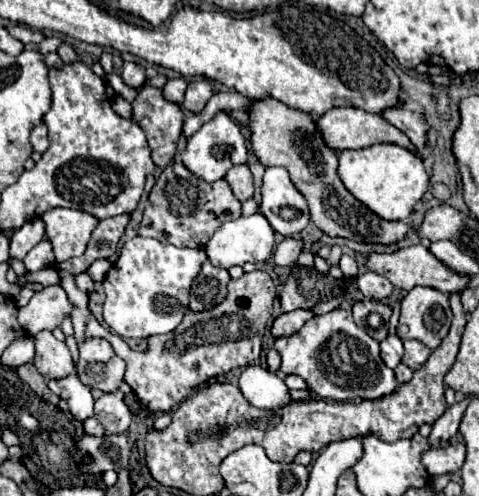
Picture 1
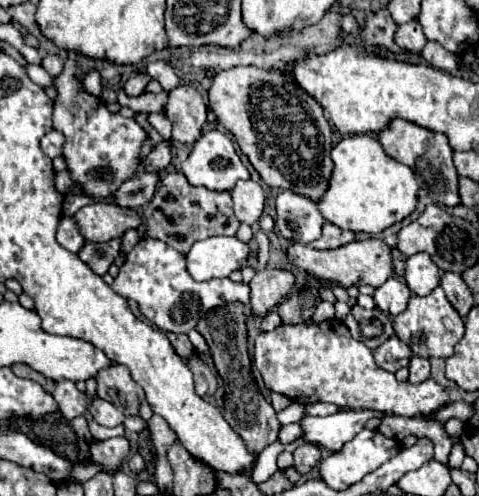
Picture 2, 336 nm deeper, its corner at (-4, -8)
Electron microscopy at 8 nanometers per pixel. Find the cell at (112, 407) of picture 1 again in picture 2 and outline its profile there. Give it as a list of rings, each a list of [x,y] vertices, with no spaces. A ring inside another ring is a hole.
[[[87,380],[85,384],[87,384],[87,396],[91,396],[89,412],[93,414],[93,420],[97,424],[109,426],[109,428],[123,424],[123,420],[125,420],[123,412],[119,408],[115,408],[111,402],[105,402],[105,400],[101,400],[97,396],[97,392],[95,392],[95,380]]]

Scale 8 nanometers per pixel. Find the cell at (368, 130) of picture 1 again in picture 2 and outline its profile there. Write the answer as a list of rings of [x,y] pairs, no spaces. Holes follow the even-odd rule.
[[[393,120],[391,128],[383,130],[379,134],[379,142],[383,144],[383,150],[395,158],[397,162],[409,166],[423,190],[443,206],[459,206],[459,174],[453,166],[453,148],[449,146],[449,140],[445,134],[431,132],[427,128],[421,128],[407,120]]]

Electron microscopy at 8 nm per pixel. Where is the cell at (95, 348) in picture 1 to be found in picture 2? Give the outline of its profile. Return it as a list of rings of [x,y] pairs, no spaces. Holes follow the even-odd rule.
[[[115,364],[97,374],[97,394],[123,410],[125,416],[137,416],[145,400],[143,388],[133,382],[129,368]]]

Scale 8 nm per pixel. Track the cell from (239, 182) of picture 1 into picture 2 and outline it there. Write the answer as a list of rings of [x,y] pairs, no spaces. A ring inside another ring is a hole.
[[[239,180],[231,190],[231,196],[233,196],[233,210],[237,220],[249,226],[255,224],[263,214],[263,202],[265,202],[265,194],[259,182]]]

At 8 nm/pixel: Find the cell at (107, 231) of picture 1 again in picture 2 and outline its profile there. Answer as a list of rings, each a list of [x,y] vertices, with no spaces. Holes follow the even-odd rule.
[[[109,240],[109,242],[87,242],[81,250],[79,250],[79,258],[99,276],[103,276],[109,266],[113,264],[113,260],[119,256],[119,248],[121,248],[121,240]]]

